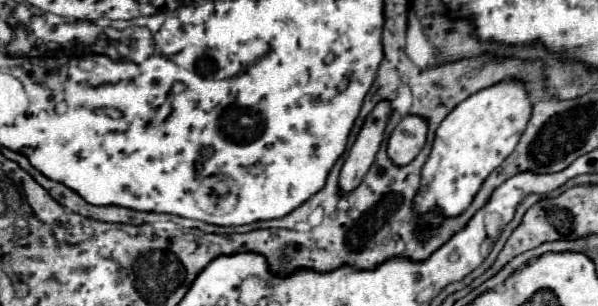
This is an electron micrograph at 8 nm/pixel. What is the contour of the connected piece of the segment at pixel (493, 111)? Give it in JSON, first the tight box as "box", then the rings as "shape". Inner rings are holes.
{"box":[415,79,533,225],"shape":[[[505,79],[473,93],[445,117],[435,133],[431,155],[423,165],[421,189],[415,197],[417,211],[425,215],[425,225],[441,221],[433,213],[435,207],[447,217],[455,217],[469,207],[485,177],[517,147],[531,113],[533,97],[529,95],[527,85],[519,79]]]}

